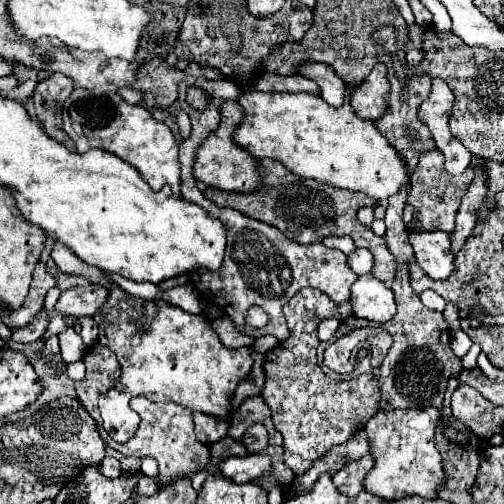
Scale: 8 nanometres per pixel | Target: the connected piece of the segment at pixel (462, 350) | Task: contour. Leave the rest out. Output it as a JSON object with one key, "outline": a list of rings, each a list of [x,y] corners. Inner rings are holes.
{"outline":[[[459,329],[456,330],[455,333],[454,332],[452,333],[450,343],[453,353],[458,358],[462,358],[466,354],[466,352],[469,351],[470,343],[473,342],[465,332]]]}

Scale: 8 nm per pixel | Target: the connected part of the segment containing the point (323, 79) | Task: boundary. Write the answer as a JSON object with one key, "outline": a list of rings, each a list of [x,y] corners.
{"outline":[[[303,62],[301,66],[297,66],[297,72],[303,74],[305,78],[313,80],[319,88],[321,88],[321,98],[339,108],[343,104],[343,94],[345,94],[345,84],[343,80],[335,74],[335,70],[327,64],[319,64],[319,62]]]}

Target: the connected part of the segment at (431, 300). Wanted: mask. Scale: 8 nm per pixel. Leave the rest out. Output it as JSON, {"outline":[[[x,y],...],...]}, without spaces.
{"outline":[[[433,290],[423,292],[423,294],[421,294],[421,302],[423,302],[427,308],[439,310],[439,312],[443,312],[443,308],[445,308],[445,300],[443,300],[437,292],[433,292]]]}

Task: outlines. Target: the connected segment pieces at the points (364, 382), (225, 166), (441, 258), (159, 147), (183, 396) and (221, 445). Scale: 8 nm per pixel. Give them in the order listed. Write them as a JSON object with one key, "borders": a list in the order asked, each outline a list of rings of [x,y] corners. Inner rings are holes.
{"borders":[[[[303,288],[285,304],[283,314],[289,324],[291,336],[283,340],[281,344],[277,344],[271,352],[267,352],[267,358],[263,364],[265,388],[261,396],[273,412],[275,428],[281,432],[285,440],[283,462],[293,470],[295,476],[301,476],[301,478],[295,478],[291,484],[293,494],[289,494],[289,498],[293,498],[301,490],[307,490],[309,486],[313,486],[313,482],[319,478],[321,472],[337,472],[339,468],[343,468],[345,464],[343,458],[355,460],[365,454],[371,454],[369,438],[361,428],[379,410],[379,386],[373,374],[361,374],[357,378],[343,380],[343,382],[331,380],[327,374],[323,374],[323,370],[317,364],[317,346],[319,346],[317,324],[323,318],[331,318],[331,316],[345,320],[351,314],[349,302],[335,304],[321,290]]],[[[225,100],[221,106],[221,124],[219,128],[207,138],[207,142],[197,150],[197,160],[193,166],[193,174],[199,182],[205,182],[207,186],[221,188],[227,192],[239,192],[239,194],[251,194],[261,190],[261,174],[259,174],[259,160],[251,156],[247,150],[235,144],[233,132],[243,120],[243,108],[235,100]]],[[[409,228],[409,242],[415,250],[417,264],[425,270],[429,278],[445,280],[453,272],[453,254],[447,232]]],[[[75,88],[63,104],[63,128],[73,136],[77,152],[103,148],[133,164],[153,190],[161,190],[161,186],[169,184],[173,194],[181,196],[179,144],[169,126],[157,122],[141,104],[131,106],[113,92],[103,92],[99,96],[95,90]]],[[[61,242],[53,246],[51,258],[61,272],[87,276],[89,282],[109,288],[109,302],[105,302],[93,320],[99,326],[97,342],[105,342],[121,364],[119,382],[99,398],[99,412],[105,420],[105,430],[113,440],[125,442],[137,431],[140,417],[129,406],[132,397],[136,396],[145,396],[153,402],[173,400],[193,412],[203,412],[219,420],[229,416],[231,398],[253,366],[249,348],[225,348],[203,316],[187,314],[165,300],[141,300],[125,294],[119,286],[113,286],[101,270],[85,266],[85,262],[67,246],[61,246]]],[[[225,436],[211,446],[211,458],[209,458],[207,466],[219,466],[229,456],[245,456],[245,454],[247,454],[247,450],[245,450],[245,446],[241,446],[241,442],[233,440],[231,436]]]]}

